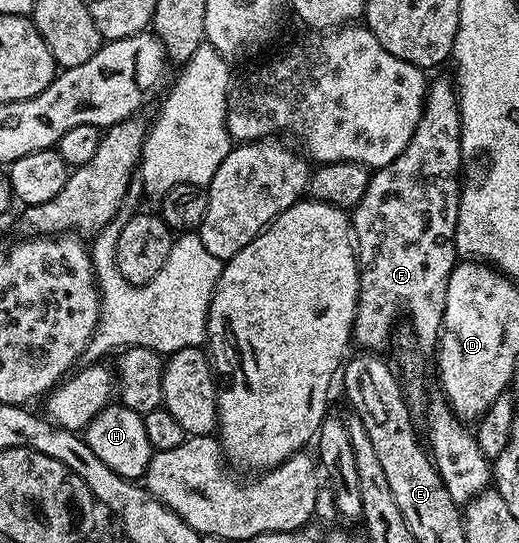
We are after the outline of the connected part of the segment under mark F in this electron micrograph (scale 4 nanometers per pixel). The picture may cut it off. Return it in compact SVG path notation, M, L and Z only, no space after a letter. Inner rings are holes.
M438 78L435 82L433 79L429 83L426 107L422 110L420 124L416 124L412 140L408 140L408 148L404 148L392 164L379 166L371 173L368 188L364 196L360 196L360 204L352 211L352 233L358 255L358 303L352 342L366 352L382 352L385 346L391 345L401 310L410 317L409 329L414 331L415 340L423 351L433 351L442 333L448 280L460 258L454 237L460 193L458 169L464 161L458 92L455 83L447 78Z

